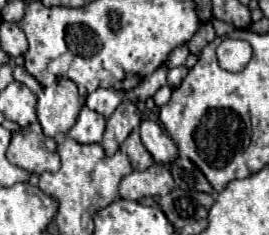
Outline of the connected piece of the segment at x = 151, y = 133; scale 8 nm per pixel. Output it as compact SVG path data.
M145 119L141 123L139 129L141 141L145 145L145 149L151 153L151 157L157 163L169 163L177 157L177 145L173 143L173 139L163 131L163 127L151 119Z

